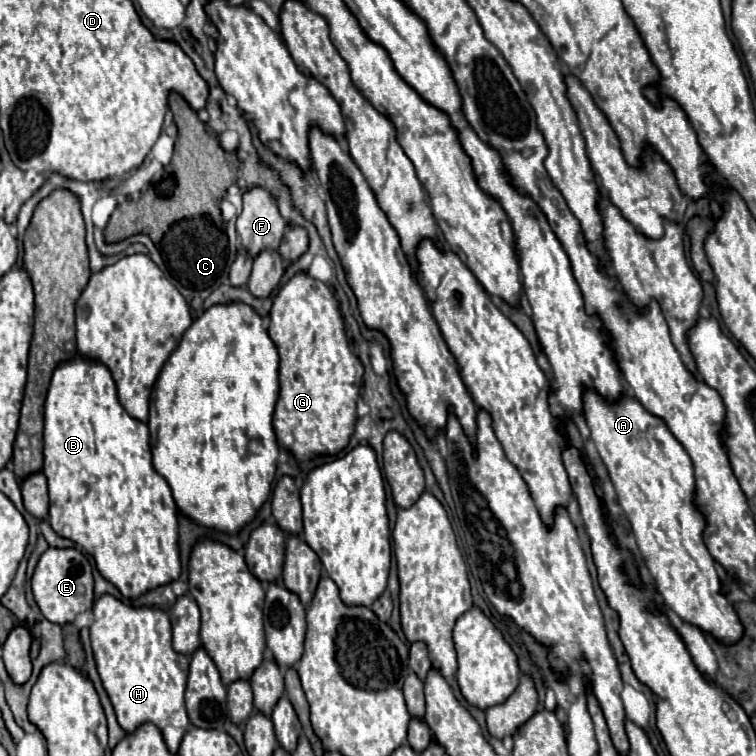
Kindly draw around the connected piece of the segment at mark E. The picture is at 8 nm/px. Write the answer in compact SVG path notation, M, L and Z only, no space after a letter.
M48 547L38 565L36 571L32 575L32 591L34 591L34 599L42 611L42 615L58 625L70 623L74 621L74 617L78 613L84 613L88 609L92 609L94 605L94 579L92 579L92 565L86 557L86 553L82 553L76 547L66 547L66 549L58 549L58 547Z

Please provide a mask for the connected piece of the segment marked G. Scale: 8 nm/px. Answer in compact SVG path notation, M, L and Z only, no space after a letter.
M298 271L274 297L268 333L280 353L280 395L274 411L280 447L288 449L296 461L342 451L358 419L356 401L364 367L346 337L334 289Z

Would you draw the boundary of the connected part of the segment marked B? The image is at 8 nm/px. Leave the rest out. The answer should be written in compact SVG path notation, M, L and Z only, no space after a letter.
M76 355L72 361L64 361L54 369L50 387L48 387L48 395L46 395L46 403L44 403L44 475L48 479L48 491L50 491L50 525L52 529L62 535L72 539L76 545L80 545L82 549L86 549L94 561L98 571L102 573L104 579L108 579L110 583L114 583L120 593L124 597L136 599L140 597L144 591L154 589L158 585L170 583L174 579L180 577L180 555L178 555L178 507L176 501L172 497L172 489L168 485L168 481L156 473L154 465L152 465L152 453L150 453L150 435L148 435L148 425L130 417L126 413L126 409L118 403L116 397L116 385L114 379L108 371L106 365L102 365L96 359L88 359L82 355Z

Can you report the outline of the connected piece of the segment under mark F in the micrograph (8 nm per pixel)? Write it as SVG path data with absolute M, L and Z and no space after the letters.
M256 185L242 195L242 201L244 209L236 221L242 247L250 257L256 257L262 249L276 249L288 227L278 211L276 197L268 189Z

